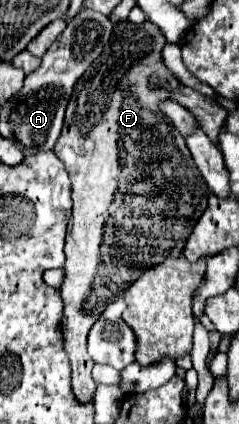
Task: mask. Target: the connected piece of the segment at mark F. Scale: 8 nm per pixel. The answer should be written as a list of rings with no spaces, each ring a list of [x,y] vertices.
[[[149,20],[141,24],[117,24],[103,54],[95,60],[95,70],[91,68],[77,82],[67,104],[61,138],[53,148],[55,156],[65,164],[73,188],[73,216],[65,240],[65,280],[59,292],[65,304],[61,332],[73,370],[71,388],[75,400],[81,402],[91,402],[97,388],[91,378],[93,360],[87,354],[87,334],[109,300],[117,298],[119,290],[125,292],[125,280],[119,276],[141,276],[147,268],[163,262],[169,254],[181,256],[187,236],[207,208],[209,188],[201,172],[195,168],[185,138],[175,132],[171,120],[167,120],[157,106],[181,86],[163,64],[161,50],[165,44],[165,36]]]

